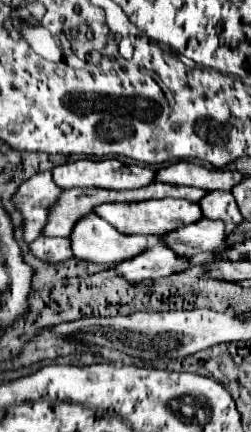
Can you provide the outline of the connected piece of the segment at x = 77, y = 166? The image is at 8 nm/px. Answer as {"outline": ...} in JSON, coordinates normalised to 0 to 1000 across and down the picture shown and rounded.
{"outline":[[[323,368],[211,391],[211,414],[243,438],[418,433],[418,438],[554,438],[618,424],[618,391],[506,382],[466,368],[363,373]]]}

